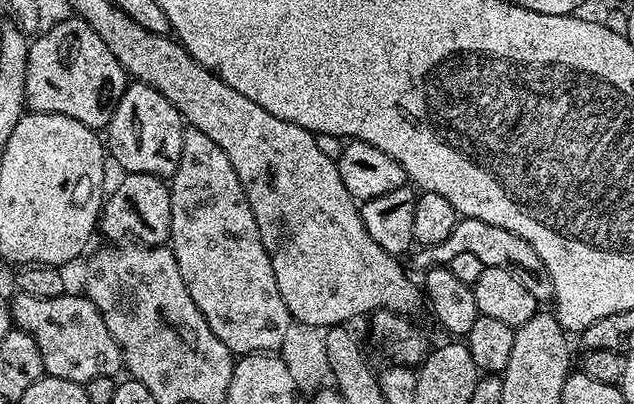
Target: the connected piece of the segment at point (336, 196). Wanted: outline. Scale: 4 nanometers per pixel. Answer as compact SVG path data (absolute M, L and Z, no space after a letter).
M247 97L237 99L237 111L229 111L225 123L221 123L221 107L213 107L213 111L217 111L217 119L213 119L213 127L205 127L203 133L227 153L247 193L259 237L268 249L275 269L279 293L296 322L331 328L348 324L348 319L364 311L380 312L384 309L389 313L409 313L405 311L416 309L417 302L423 299L418 284L416 287L409 280L398 256L388 255L375 245L371 233L365 228L358 200L347 193L347 185L343 185L343 177L339 177L336 158L317 144L320 143L318 136L291 121L267 113L267 109L255 105L255 101Z

